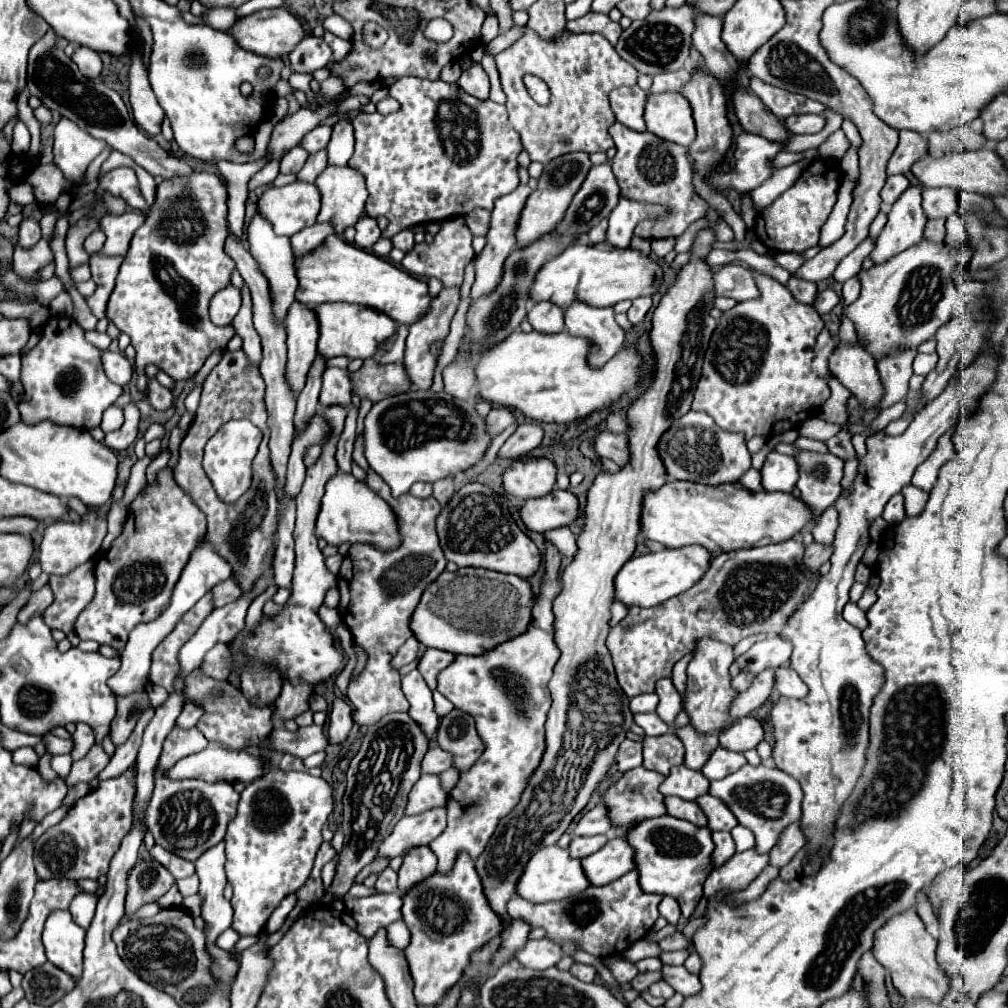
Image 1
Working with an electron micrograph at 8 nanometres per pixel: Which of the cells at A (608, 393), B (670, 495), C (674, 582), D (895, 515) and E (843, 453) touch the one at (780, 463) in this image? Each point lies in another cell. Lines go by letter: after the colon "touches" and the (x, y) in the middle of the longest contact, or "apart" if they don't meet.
A: apart
B: touches (778, 491)
C: apart
D: apart
E: apart

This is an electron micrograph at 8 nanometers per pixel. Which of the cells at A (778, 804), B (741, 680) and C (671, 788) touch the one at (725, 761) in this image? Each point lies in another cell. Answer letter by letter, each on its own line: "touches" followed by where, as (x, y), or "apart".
A: touches (728, 774)
B: apart
C: touches (705, 776)

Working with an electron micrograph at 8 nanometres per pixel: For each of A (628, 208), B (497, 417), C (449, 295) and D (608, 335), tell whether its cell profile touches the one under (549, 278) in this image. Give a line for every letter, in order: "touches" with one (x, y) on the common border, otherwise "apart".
A: touches (616, 247)
B: apart
C: apart
D: touches (588, 304)

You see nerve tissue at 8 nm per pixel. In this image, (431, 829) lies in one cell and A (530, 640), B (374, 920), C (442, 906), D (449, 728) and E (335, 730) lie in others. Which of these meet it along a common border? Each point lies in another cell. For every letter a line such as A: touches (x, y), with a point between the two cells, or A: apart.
A: touches (445, 828)
B: apart
C: apart
D: apart
E: apart

